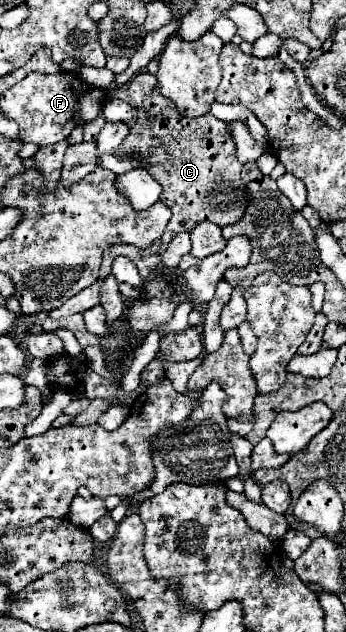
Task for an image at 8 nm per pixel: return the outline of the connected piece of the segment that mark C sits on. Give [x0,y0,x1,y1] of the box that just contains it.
[101,73,245,279]

